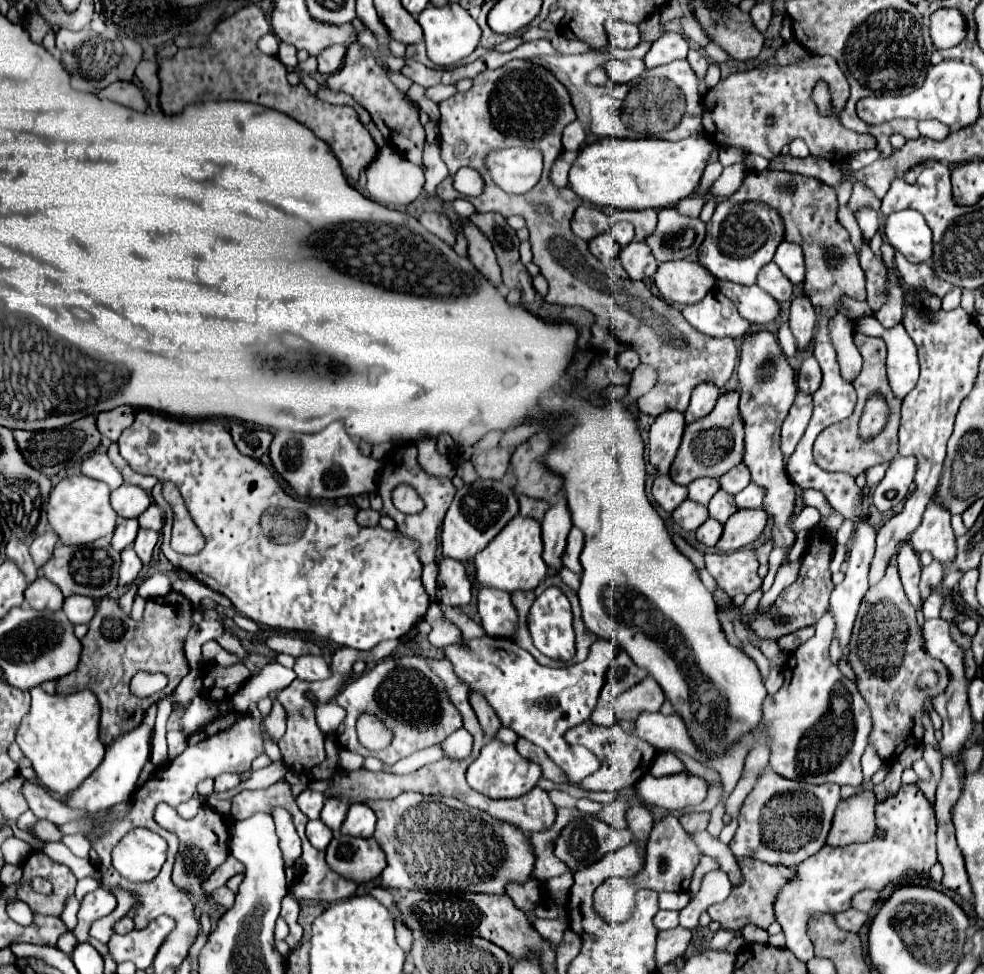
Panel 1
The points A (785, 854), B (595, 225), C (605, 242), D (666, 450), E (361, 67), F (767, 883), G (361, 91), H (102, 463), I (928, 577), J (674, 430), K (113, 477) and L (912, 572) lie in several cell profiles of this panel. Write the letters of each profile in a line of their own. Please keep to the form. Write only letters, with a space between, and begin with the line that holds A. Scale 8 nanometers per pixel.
A
B
C
D J
E G
F
H K
I
L

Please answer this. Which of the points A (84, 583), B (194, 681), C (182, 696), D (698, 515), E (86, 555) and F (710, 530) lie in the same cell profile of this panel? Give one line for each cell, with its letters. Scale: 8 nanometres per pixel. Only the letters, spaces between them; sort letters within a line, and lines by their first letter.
A E
B C
D
F

